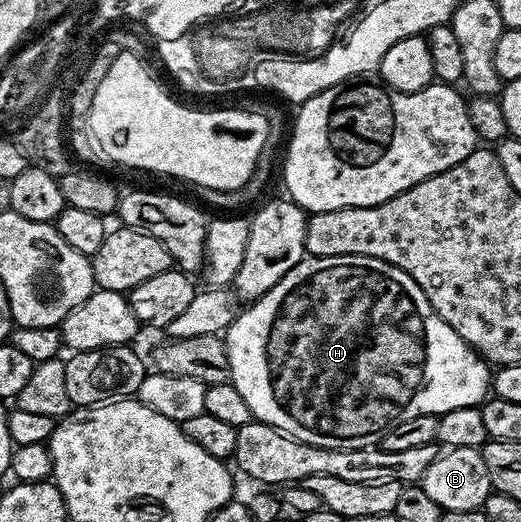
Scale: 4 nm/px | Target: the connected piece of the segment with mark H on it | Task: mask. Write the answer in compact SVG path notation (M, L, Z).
M308 256L294 266L274 285L265 296L253 300L239 313L226 330L226 343L230 370L230 382L246 398L253 417L259 423L273 424L288 436L298 438L310 446L322 446L334 450L354 450L379 445L381 438L394 426L406 422L406 418L418 418L418 414L443 416L450 410L474 408L485 403L490 392L490 365L480 353L474 351L451 326L430 306L426 294L398 266L369 256Z

